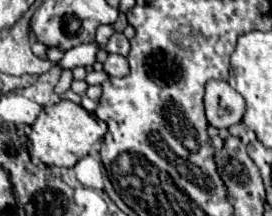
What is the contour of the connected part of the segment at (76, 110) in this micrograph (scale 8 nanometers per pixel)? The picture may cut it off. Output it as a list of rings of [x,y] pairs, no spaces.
[[[61,100],[59,104],[45,106],[41,114],[37,116],[35,124],[31,126],[31,134],[28,136],[27,148],[34,164],[47,164],[47,166],[61,166],[61,168],[73,168],[83,156],[89,154],[95,142],[99,142],[105,136],[107,128],[101,126],[97,118],[93,118],[83,106]]]

